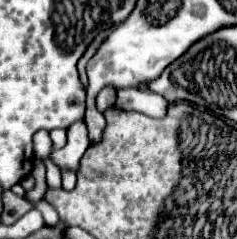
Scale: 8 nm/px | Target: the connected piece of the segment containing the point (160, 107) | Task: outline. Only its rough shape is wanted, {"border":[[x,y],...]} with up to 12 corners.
{"border":[[121,88],[115,108],[165,116],[169,102],[155,92]]}

